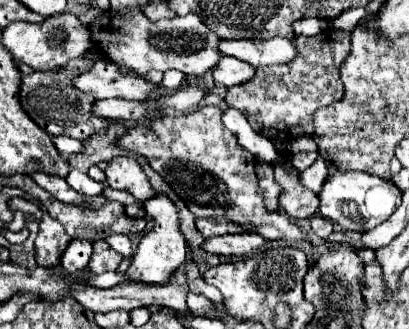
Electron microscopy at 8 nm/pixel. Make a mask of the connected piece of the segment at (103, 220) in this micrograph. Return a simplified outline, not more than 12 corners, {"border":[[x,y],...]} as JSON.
{"border":[[35,184],[39,200],[71,238],[105,240],[107,234],[143,232],[119,202],[83,210]]}

